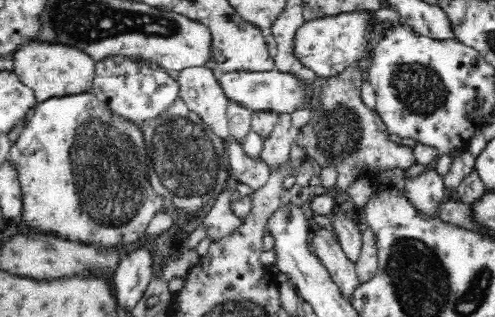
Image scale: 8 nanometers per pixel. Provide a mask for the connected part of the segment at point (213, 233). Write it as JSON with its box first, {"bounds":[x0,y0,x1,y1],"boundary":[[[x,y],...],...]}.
{"bounds":[198,173,241,242],"boundary":[[[230,173],[226,189],[222,190],[222,193],[214,199],[212,207],[198,217],[208,226],[207,238],[212,242],[230,235],[234,229],[238,229],[237,227],[241,225],[240,218],[230,210],[230,197],[236,191],[238,183],[241,183],[240,179]]]}

